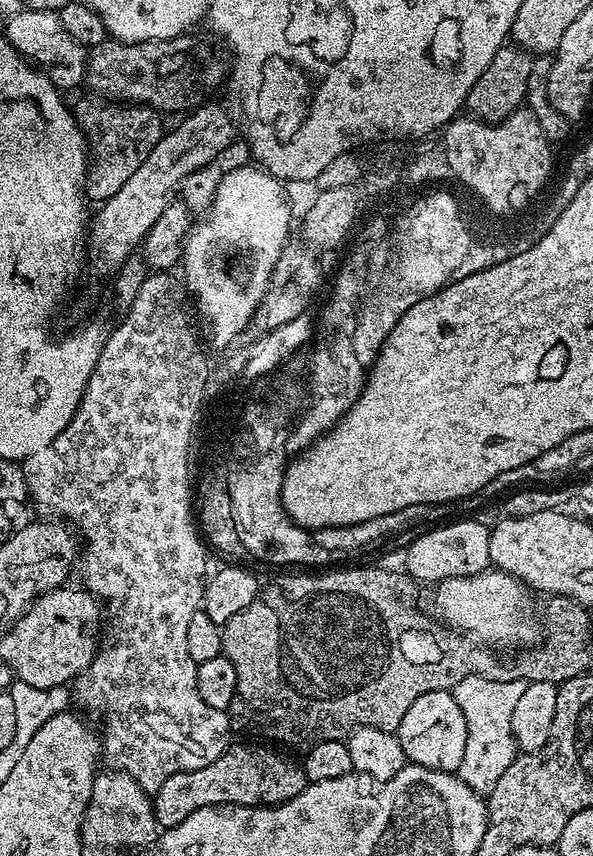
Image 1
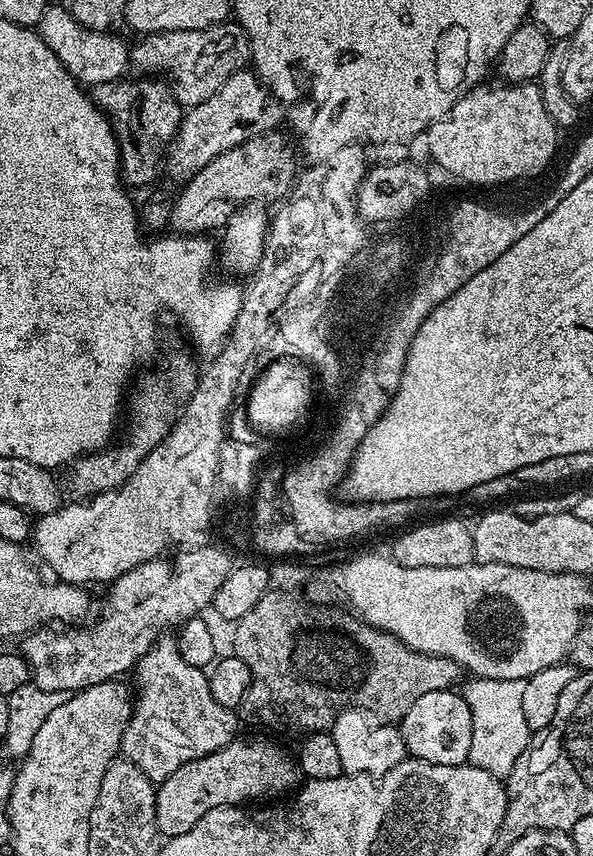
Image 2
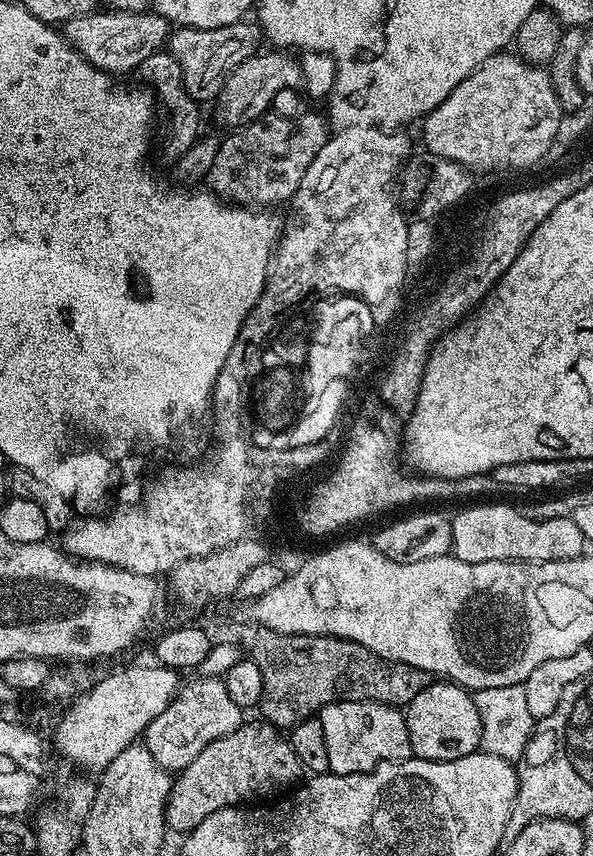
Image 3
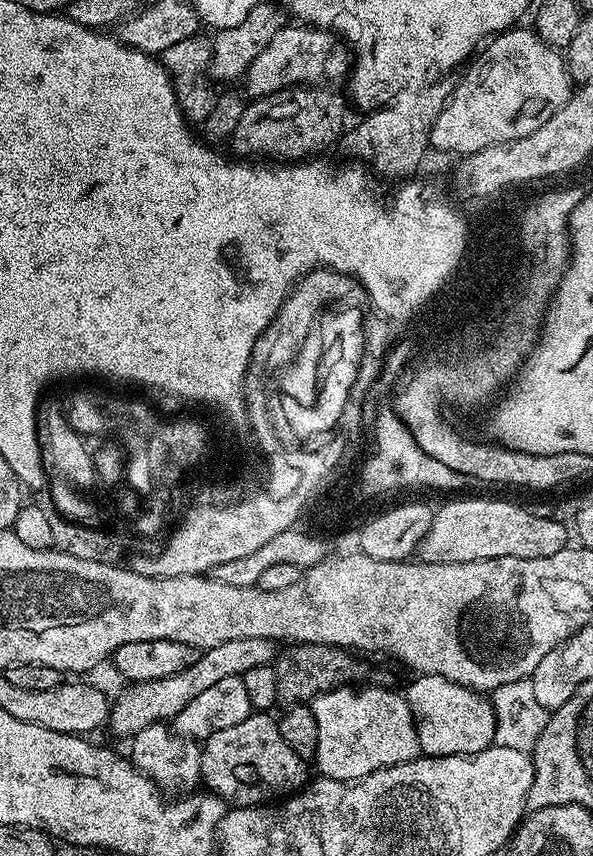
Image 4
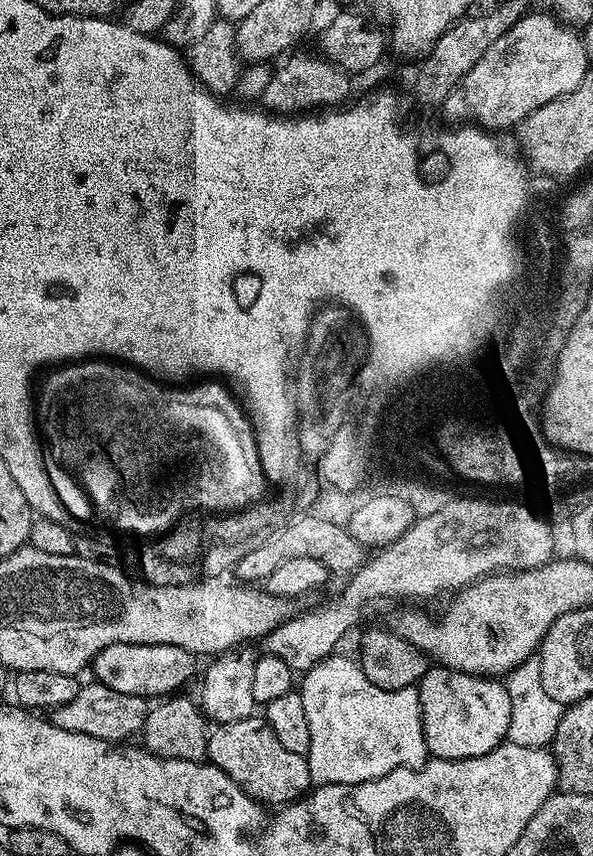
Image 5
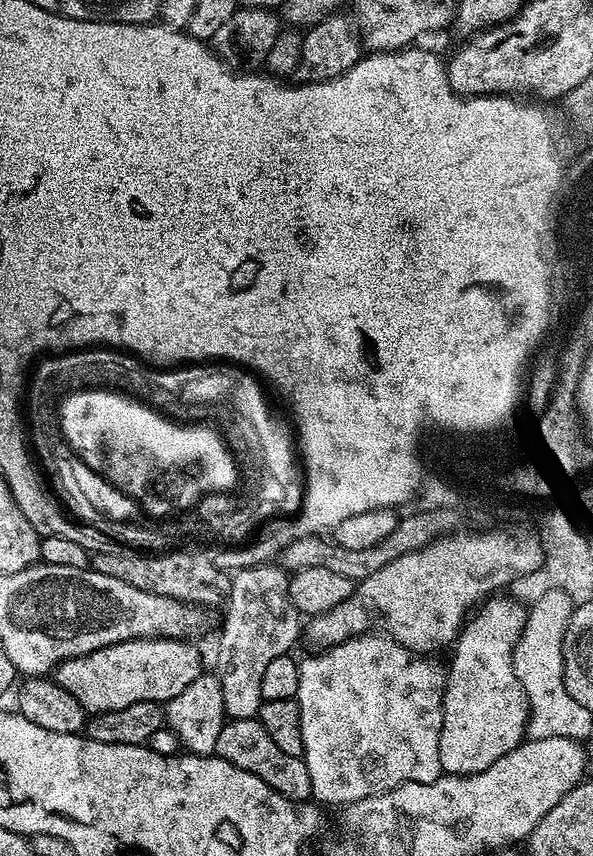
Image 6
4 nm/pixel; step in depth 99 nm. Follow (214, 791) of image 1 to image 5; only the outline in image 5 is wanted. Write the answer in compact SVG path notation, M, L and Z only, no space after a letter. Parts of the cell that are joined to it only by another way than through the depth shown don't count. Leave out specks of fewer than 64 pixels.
M253 714L229 724L216 724L208 734L207 763L218 766L222 774L234 778L238 786L250 798L254 798L261 805L276 804L283 806L300 799L313 787L308 757L293 754L278 742L274 730L264 721L263 715Z

